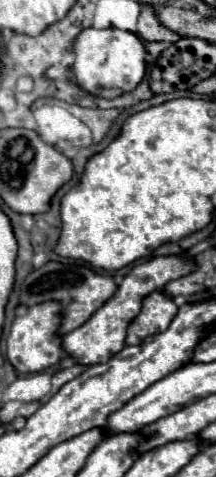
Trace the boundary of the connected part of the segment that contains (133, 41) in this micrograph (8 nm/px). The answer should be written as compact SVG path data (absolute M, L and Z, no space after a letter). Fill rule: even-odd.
M85 29L71 43L71 81L79 85L83 91L113 99L121 93L133 91L139 81L145 77L145 47L143 41L121 29Z

